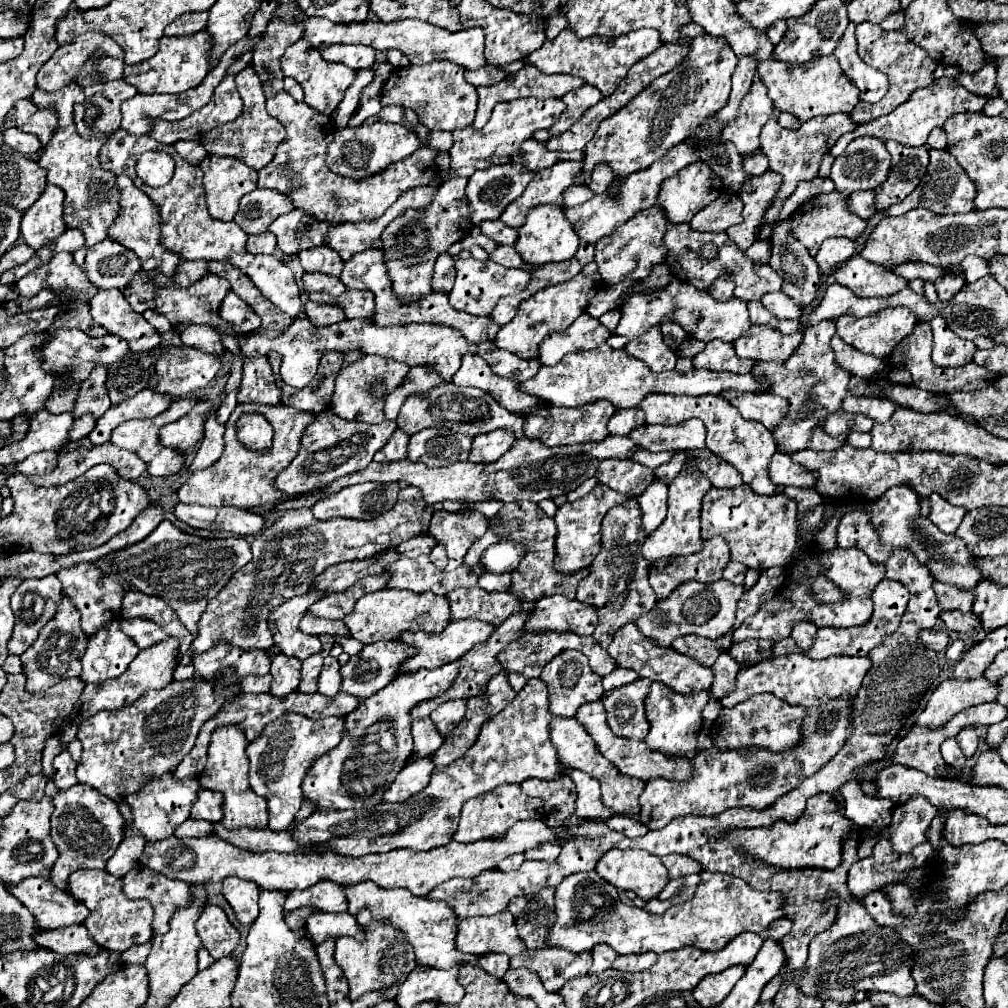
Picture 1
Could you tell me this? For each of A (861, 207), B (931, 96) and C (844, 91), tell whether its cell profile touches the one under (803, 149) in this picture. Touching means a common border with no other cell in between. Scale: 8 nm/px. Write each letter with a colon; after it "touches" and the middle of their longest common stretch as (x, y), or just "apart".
A: apart
B: touches (841, 135)
C: touches (825, 115)

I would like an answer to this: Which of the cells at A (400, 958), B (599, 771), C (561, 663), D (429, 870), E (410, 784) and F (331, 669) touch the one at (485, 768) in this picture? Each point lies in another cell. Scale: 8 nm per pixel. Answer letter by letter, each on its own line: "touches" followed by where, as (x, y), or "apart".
A: apart
B: touches (553, 744)
C: touches (548, 695)
D: touches (392, 850)
E: touches (415, 793)
F: apart

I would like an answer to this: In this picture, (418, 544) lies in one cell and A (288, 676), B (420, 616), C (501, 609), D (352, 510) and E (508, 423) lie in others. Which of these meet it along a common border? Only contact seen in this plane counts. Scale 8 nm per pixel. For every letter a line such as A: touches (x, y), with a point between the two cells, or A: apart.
A: apart
B: touches (417, 592)
C: touches (461, 587)
D: apart
E: apart

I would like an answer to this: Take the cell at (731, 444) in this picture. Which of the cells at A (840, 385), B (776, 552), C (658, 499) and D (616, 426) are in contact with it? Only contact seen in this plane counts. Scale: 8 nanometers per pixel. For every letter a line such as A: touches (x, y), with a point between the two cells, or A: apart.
A: touches (775, 442)
B: touches (755, 491)
C: apart
D: touches (643, 413)

